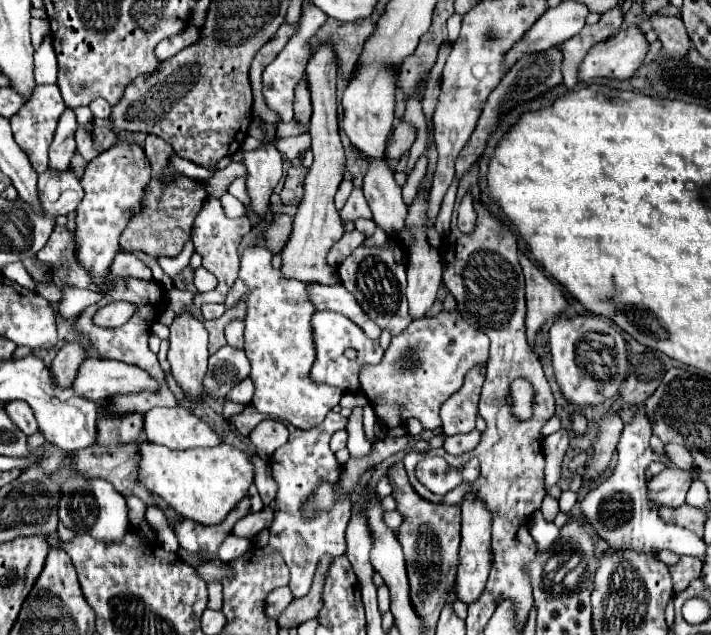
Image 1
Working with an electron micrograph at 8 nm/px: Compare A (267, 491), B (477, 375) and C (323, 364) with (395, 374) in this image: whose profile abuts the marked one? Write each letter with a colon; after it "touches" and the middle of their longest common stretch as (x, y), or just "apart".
A: apart
B: touches (455, 392)
C: touches (367, 363)

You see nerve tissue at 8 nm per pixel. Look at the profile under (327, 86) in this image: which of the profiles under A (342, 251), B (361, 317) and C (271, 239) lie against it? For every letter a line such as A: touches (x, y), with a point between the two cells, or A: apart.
A: touches (330, 249)
B: touches (324, 283)
C: touches (291, 235)

